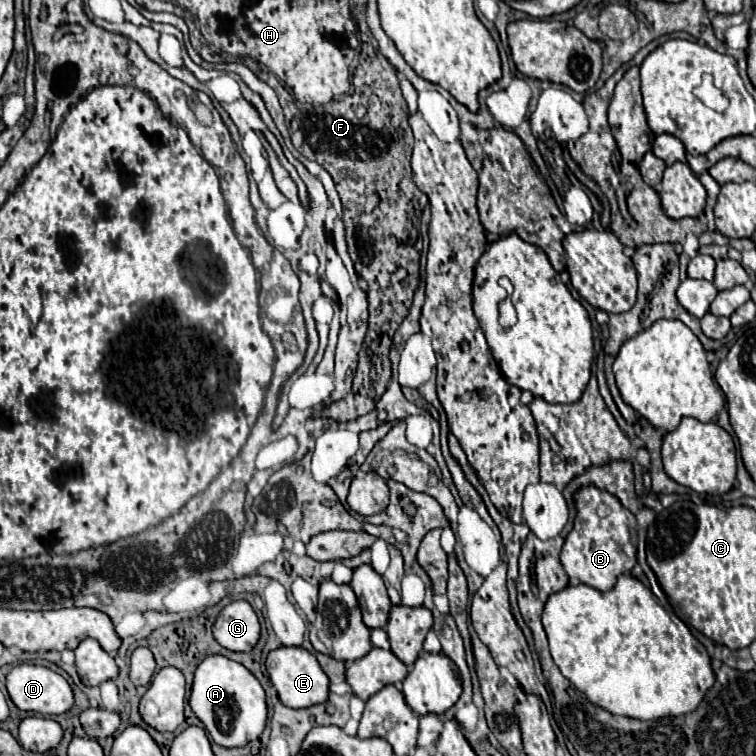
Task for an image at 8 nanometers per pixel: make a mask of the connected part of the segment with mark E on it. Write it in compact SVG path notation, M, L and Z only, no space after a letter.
M278 647L268 653L266 669L270 675L272 685L278 691L278 699L292 709L306 709L318 703L328 701L328 677L318 665L316 657L308 653L304 647Z

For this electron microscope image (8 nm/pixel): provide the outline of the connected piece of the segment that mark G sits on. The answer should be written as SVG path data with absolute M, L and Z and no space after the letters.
M234 601L220 611L212 633L228 651L252 651L260 637L260 621L248 601Z

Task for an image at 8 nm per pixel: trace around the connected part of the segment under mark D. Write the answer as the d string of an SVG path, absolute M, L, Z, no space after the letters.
M40 665L14 667L10 671L10 675L6 677L6 689L8 689L12 703L20 711L34 711L34 713L42 713L42 715L60 715L60 713L66 713L74 703L74 695L72 695L68 681L62 675L58 675L46 667L40 667Z

